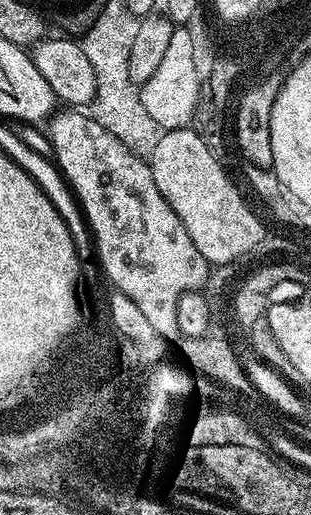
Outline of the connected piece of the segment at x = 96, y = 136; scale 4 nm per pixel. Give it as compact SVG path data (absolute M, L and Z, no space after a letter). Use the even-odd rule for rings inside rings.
M57 111L46 124L48 140L52 143L51 155L56 167L60 169L60 175L72 189L83 211L84 219L88 222L103 275L115 291L132 299L134 305L142 310L149 323L149 329L165 338L171 338L172 335L175 337L180 331L178 298L207 285L210 265L194 246L178 214L159 193L149 161L143 155L128 149L118 138L114 138L114 134L110 134L110 130L106 130L106 126L99 124L85 111L64 111L68 112Z

